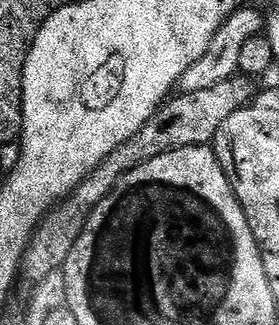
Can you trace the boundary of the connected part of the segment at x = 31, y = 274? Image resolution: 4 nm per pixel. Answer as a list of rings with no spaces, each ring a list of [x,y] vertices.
[[[237,74],[226,78],[226,82],[218,82],[206,90],[194,90],[183,94],[176,94],[165,103],[160,111],[150,118],[114,154],[110,154],[94,169],[94,171],[71,192],[61,204],[56,205],[45,216],[44,221],[34,229],[30,242],[26,246],[24,256],[20,259],[20,276],[29,280],[29,285],[41,284],[47,276],[60,272],[63,264],[70,258],[70,250],[78,242],[83,227],[86,226],[90,214],[94,214],[95,207],[118,185],[119,180],[130,170],[150,162],[167,152],[182,150],[183,148],[203,148],[211,145],[216,138],[218,126],[230,118],[230,114],[238,114],[242,106],[249,104],[258,94],[257,81],[251,76]]]

